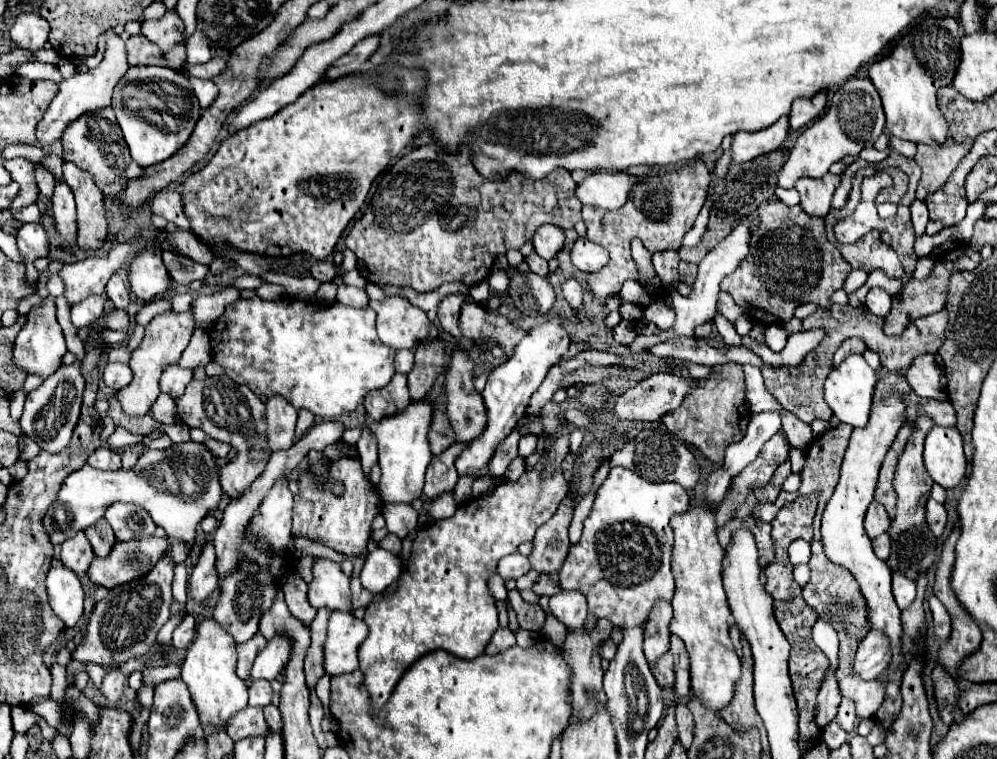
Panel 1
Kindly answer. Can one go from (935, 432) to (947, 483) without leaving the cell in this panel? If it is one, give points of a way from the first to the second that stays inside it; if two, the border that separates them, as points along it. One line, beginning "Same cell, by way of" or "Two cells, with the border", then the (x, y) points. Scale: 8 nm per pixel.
Same cell, by way of (947, 477)

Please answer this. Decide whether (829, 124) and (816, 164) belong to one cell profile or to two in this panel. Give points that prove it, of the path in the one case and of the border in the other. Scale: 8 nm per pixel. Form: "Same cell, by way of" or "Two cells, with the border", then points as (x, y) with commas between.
Same cell, by way of (823, 146), (814, 162)

